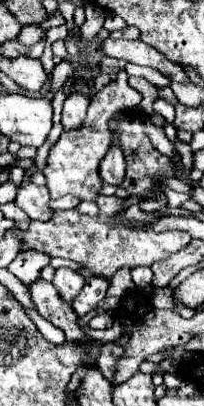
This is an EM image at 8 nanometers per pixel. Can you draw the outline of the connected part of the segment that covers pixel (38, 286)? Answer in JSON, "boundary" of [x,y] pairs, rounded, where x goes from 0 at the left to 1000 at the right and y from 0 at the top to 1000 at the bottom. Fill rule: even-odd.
{"boundary":[[[181,687],[172,697],[132,702],[152,736],[172,746],[172,761],[191,766],[191,776],[211,776],[230,791],[250,791],[270,805],[319,815],[328,840],[387,840],[387,835],[436,835],[377,800],[377,776],[368,766],[348,766],[348,756],[328,756],[328,746],[309,746],[309,736],[289,732],[289,722],[270,717],[270,707],[221,692],[221,687]]]}

